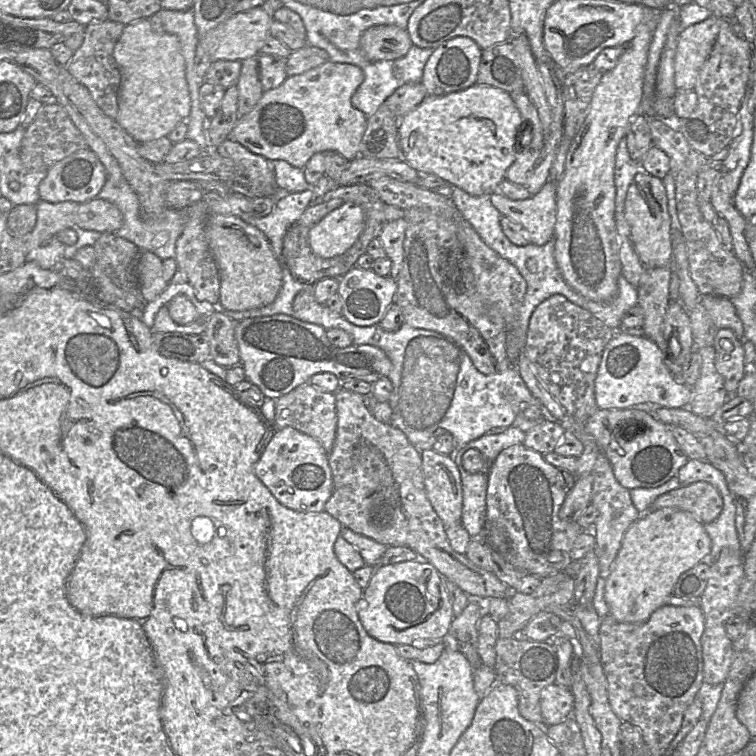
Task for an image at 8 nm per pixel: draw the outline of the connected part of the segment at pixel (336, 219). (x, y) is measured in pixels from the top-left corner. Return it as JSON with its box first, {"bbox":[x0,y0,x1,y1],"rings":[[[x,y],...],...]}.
{"bbox":[309,202,364,258],"rings":[[[345,202],[309,229],[312,252],[322,258],[344,254],[364,229],[364,212],[353,202]]]}

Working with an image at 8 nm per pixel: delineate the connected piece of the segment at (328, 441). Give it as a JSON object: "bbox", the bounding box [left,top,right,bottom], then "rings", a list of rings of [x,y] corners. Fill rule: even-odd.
{"bbox":[272,382,337,454],"rings":[[[309,382],[304,383],[275,400],[275,416],[272,424],[275,430],[292,427],[311,436],[329,454],[336,437],[337,413],[335,394],[316,388]]]}

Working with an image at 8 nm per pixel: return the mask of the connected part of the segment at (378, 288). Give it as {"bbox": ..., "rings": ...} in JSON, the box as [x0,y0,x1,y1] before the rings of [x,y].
{"bbox":[338,266,397,326],"rings":[[[354,266],[339,278],[338,295],[342,300],[342,315],[357,326],[378,324],[387,309],[394,303],[397,291],[396,278],[379,276],[372,269],[361,269]]]}

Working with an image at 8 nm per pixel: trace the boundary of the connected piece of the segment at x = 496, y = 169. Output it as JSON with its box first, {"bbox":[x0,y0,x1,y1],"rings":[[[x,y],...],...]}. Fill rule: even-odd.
{"bbox":[398,85,524,196],"rings":[[[474,85],[449,94],[427,95],[413,110],[400,118],[398,144],[402,159],[419,174],[433,174],[472,196],[496,192],[515,160],[515,135],[524,124],[509,93],[488,85]]]}

